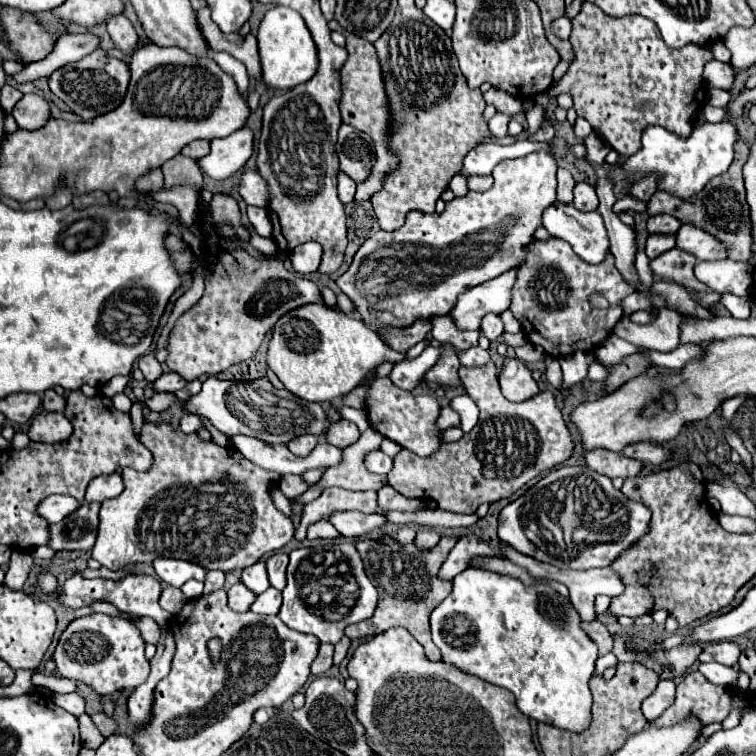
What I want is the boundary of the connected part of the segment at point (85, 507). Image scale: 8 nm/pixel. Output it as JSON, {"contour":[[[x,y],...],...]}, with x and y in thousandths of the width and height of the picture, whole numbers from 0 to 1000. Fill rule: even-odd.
{"contour":[[[111,664],[82,690],[66,696],[63,725],[69,728],[119,728],[130,701],[130,664]]]}

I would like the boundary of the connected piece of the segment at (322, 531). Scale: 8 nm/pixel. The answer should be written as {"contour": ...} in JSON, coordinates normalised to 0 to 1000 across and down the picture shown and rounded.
{"contour":[[[423,688],[407,696],[407,714],[415,712],[450,712],[450,706],[444,704],[444,698],[439,698],[439,693],[434,693],[434,688]]]}

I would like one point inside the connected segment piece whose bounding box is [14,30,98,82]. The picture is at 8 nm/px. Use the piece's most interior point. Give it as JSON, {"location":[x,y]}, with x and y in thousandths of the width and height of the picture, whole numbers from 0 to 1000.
{"location":[97,62]}

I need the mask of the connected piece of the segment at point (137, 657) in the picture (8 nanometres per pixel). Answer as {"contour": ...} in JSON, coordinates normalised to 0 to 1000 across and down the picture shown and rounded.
{"contour":[[[119,812],[95,820],[79,841],[71,876],[74,889],[82,897],[108,902],[132,921],[177,913],[196,897],[198,889],[198,876],[190,868],[190,847],[183,831],[172,820],[143,812]]]}

